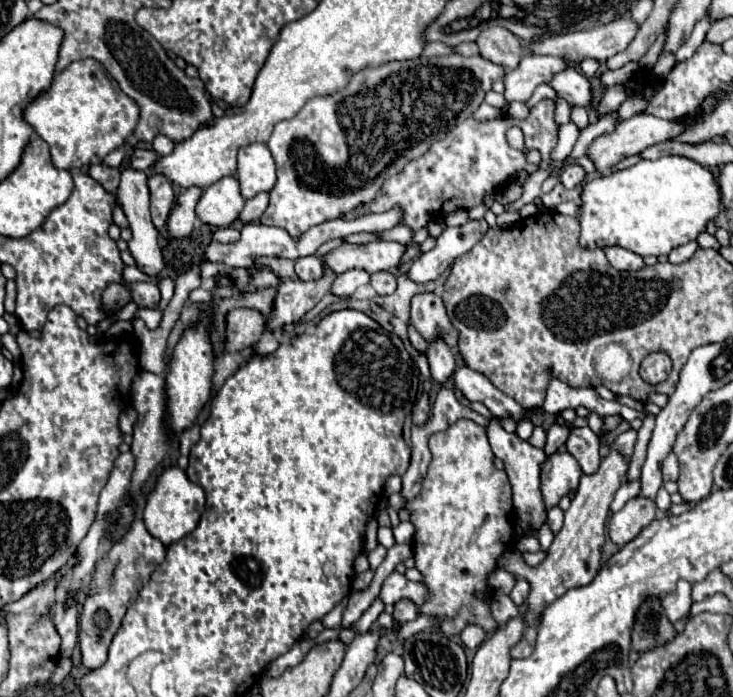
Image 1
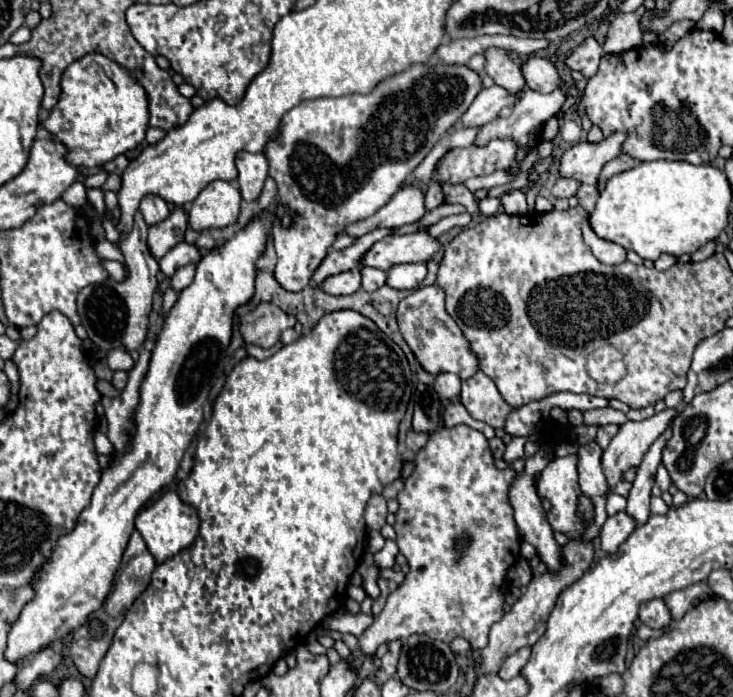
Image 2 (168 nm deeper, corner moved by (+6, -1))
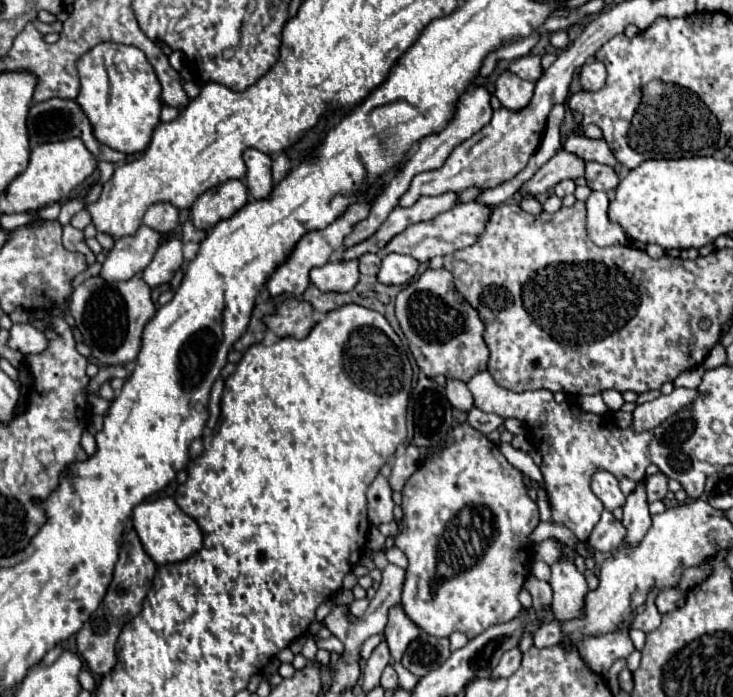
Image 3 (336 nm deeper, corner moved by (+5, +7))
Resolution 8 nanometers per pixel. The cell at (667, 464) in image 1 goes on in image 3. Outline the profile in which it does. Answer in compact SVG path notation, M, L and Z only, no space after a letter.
M658 472L654 476L648 476L646 478L646 492L648 492L648 502L664 500L666 492L668 492L668 478L666 478L666 474Z

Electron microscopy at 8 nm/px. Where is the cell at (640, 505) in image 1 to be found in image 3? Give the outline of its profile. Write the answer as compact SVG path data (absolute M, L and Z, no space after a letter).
M604 510L600 522L594 526L588 544L600 552L614 552L626 538L626 528L620 520L612 516L612 512Z

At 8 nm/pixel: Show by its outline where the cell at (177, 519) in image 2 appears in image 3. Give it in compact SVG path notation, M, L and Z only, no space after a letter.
M162 496L156 500L146 500L134 508L132 514L134 530L138 532L138 538L142 540L142 546L146 554L156 564L166 562L180 562L186 560L190 554L198 552L202 548L202 532L196 524L196 520L180 510L180 506L170 496Z

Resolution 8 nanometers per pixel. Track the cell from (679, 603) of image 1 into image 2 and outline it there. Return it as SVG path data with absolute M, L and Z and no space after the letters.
M651 600L651 602L641 604L639 620L643 624L647 624L649 628L663 628L671 622L671 614L669 614L663 600Z

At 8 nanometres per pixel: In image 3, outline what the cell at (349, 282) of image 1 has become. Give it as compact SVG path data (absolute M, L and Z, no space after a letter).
M358 260L344 262L328 262L326 266L314 268L310 272L310 280L322 292L350 292L360 278Z

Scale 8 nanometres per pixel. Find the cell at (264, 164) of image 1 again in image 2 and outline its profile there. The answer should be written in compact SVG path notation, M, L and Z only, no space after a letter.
M239 152L237 154L237 170L239 170L239 190L245 202L255 202L263 190L263 184L267 180L267 158L263 152L251 154L251 152Z

